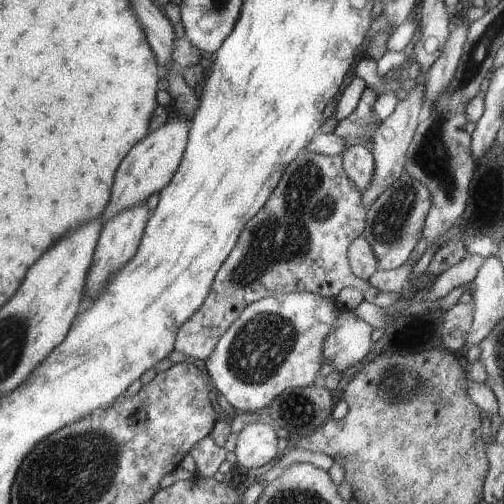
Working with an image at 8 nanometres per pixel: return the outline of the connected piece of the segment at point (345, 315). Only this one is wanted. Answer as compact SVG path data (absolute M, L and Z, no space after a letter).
M341 308L337 324L327 336L323 362L333 362L335 370L342 372L348 366L364 360L372 346L372 331L373 328L366 321Z

